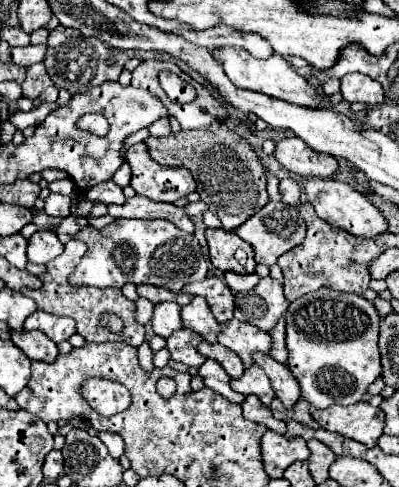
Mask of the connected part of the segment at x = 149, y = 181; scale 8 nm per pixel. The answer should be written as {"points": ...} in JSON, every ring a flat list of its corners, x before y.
{"points":[[144,143,132,145,126,153,126,161,132,167,130,185,138,195,154,201,174,203,180,197,196,191,196,181,188,169,182,167,160,167,146,153]]}

